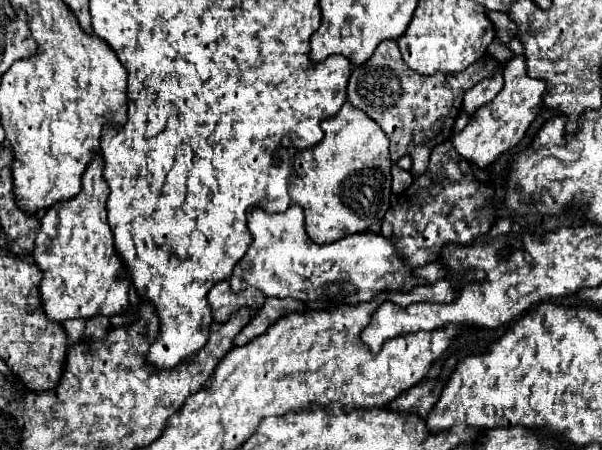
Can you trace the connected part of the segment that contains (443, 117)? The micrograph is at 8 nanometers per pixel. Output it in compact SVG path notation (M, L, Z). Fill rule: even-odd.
M384 39L366 63L356 65L352 69L348 81L348 101L354 107L362 109L368 117L372 117L388 135L390 155L394 161L392 193L396 195L410 187L414 175L422 175L422 171L426 171L430 151L436 145L448 141L452 135L454 121L460 115L462 105L446 85L446 77L446 74L441 72L426 76L410 71L398 51L398 41L392 39ZM402 155L412 157L410 171L402 171L396 165Z

